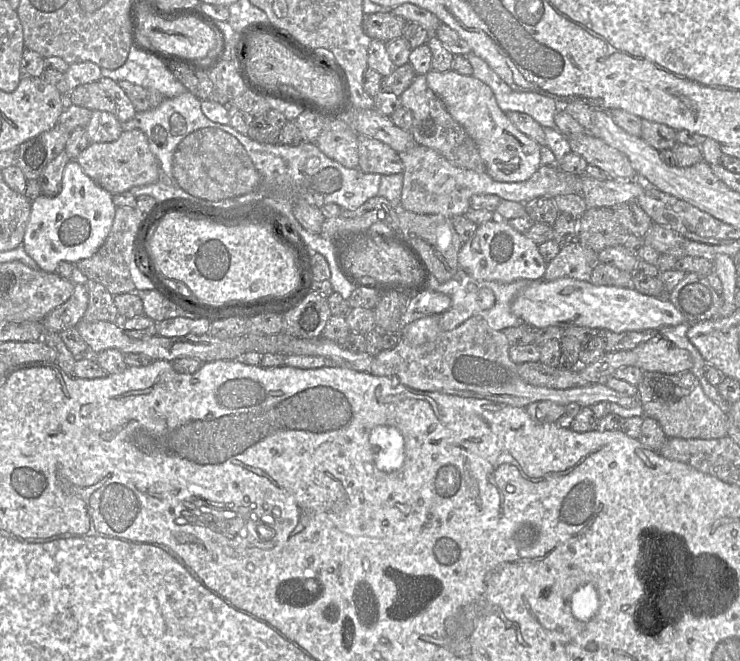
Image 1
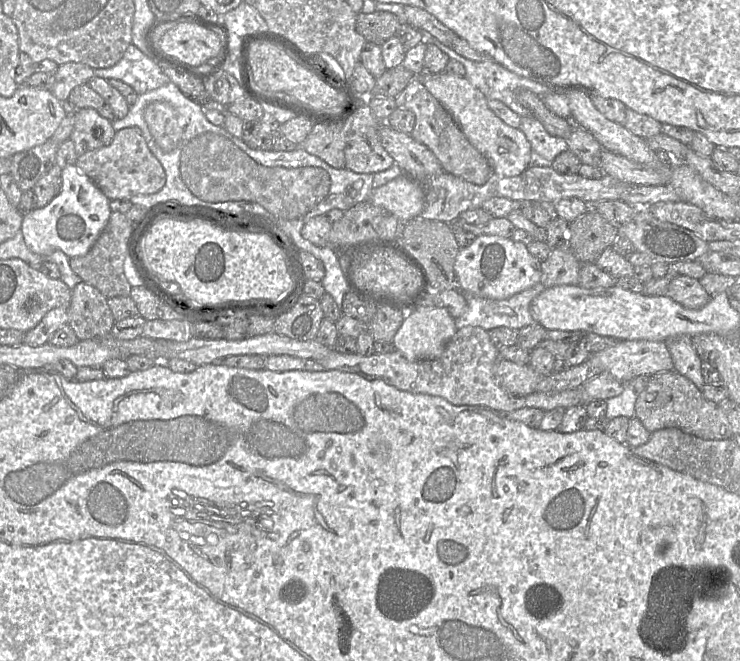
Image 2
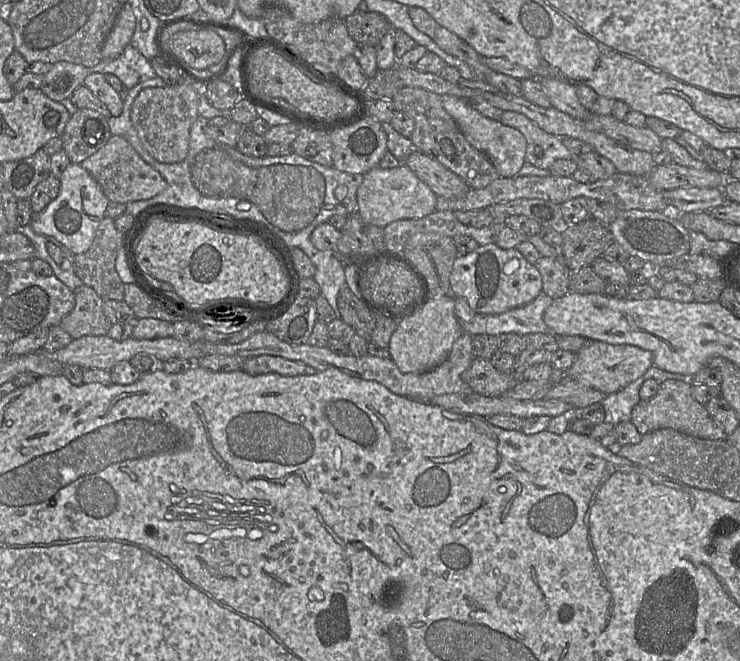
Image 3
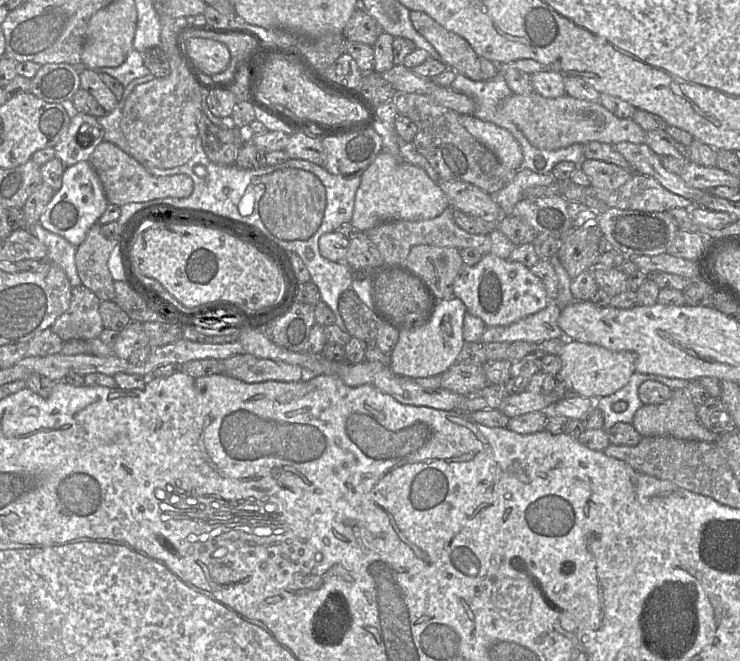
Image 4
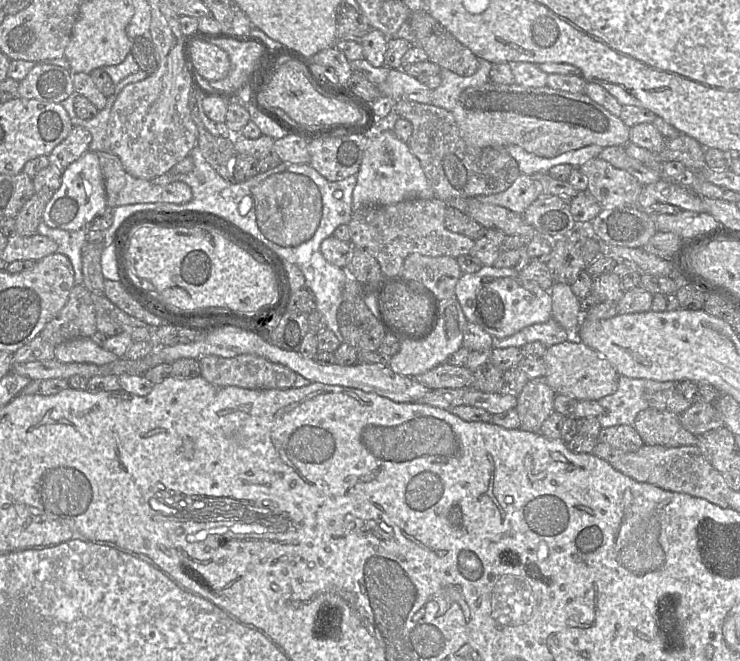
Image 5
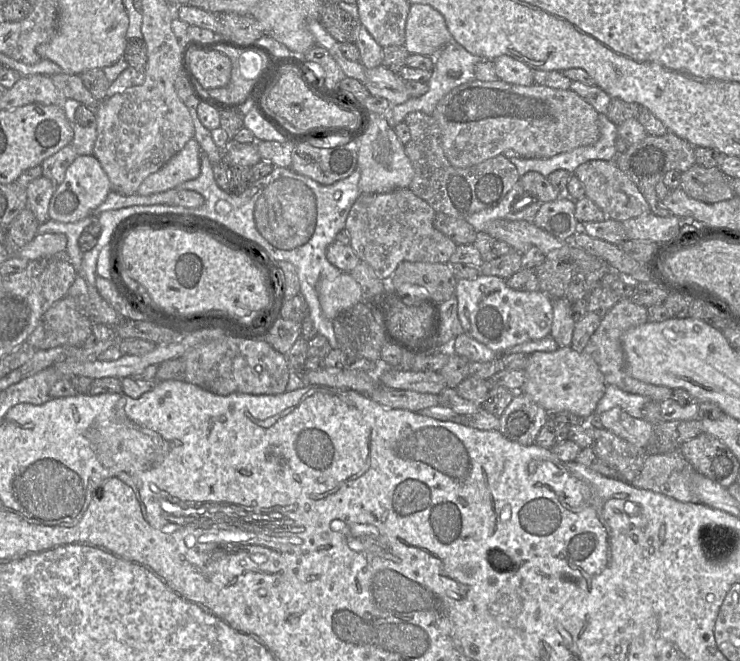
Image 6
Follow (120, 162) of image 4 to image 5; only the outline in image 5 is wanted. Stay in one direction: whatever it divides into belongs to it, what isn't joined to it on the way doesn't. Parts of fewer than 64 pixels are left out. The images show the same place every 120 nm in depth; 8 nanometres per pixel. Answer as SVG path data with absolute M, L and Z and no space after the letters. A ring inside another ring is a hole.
M96 153L104 177L109 208L141 203L185 204L192 199L191 188L183 182L156 185L149 180L130 175L119 158L112 153Z

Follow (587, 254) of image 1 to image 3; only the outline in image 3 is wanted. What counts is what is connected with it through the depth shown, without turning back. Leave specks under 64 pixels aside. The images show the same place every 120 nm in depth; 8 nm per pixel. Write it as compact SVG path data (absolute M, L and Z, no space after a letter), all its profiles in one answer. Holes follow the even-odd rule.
M562 255L558 259L542 257L536 264L542 277L542 292L552 299L563 297L570 292L571 270L562 263Z

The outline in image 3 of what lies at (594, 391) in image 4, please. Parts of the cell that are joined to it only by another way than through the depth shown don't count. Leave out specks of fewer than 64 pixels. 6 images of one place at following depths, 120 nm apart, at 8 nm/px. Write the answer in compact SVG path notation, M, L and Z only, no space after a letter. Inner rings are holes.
M589 341L576 353L576 360L569 369L569 374L572 380L609 395L624 389L651 366L653 366L653 354L648 350L629 344Z

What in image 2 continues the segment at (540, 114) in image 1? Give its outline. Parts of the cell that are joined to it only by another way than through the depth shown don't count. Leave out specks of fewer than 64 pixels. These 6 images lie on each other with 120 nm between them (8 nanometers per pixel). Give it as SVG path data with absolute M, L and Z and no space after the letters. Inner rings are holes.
M420 30L422 34L424 35L424 41L428 43L434 43L440 50L442 50L445 54L448 55L450 59L456 60L463 64L465 67L465 78L477 89L479 89L485 97L492 100L498 100L502 103L504 103L506 106L508 106L512 111L517 113L520 117L530 117L531 112L523 107L517 100L517 93L521 89L527 89L534 94L538 95L539 97L544 96L545 94L549 93L551 89L549 89L547 86L542 85L538 82L535 82L533 80L530 80L528 78L519 76L508 69L506 69L504 66L498 64L497 62L493 60L488 60L484 62L477 62L472 61L468 58L465 58L458 54L456 51L452 49L452 47L448 47L441 43L439 40L431 36L427 31Z

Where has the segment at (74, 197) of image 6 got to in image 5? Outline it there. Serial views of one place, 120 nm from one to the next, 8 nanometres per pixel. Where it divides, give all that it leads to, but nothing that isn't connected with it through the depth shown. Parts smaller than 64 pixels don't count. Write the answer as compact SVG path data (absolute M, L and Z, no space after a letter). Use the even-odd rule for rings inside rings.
M85 152L62 172L61 185L45 206L42 222L47 226L65 231L77 231L102 213L107 207L104 177L98 154Z

